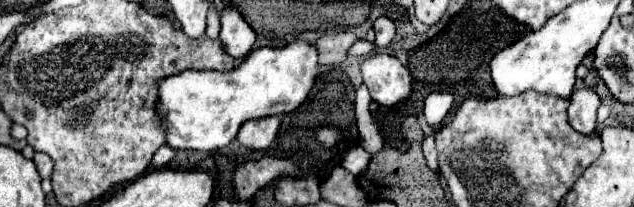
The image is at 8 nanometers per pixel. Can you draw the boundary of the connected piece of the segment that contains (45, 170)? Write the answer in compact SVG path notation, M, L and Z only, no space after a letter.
M36 152L36 154L34 154L34 162L36 162L38 172L40 172L42 178L48 178L48 176L52 174L52 170L54 170L54 162L52 162L52 158L50 158L48 154L44 154L44 152Z

